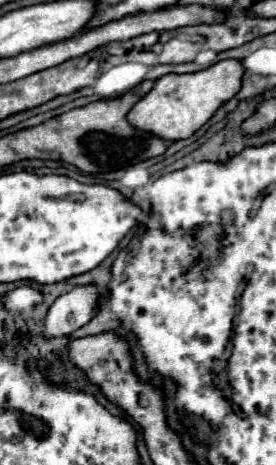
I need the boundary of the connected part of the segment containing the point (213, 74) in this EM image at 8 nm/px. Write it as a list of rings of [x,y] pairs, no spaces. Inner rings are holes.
[[[221,60],[195,74],[167,74],[159,78],[153,90],[141,98],[133,112],[129,112],[129,122],[137,128],[153,132],[169,142],[193,136],[227,100],[231,100],[243,84],[243,64],[239,60]]]

